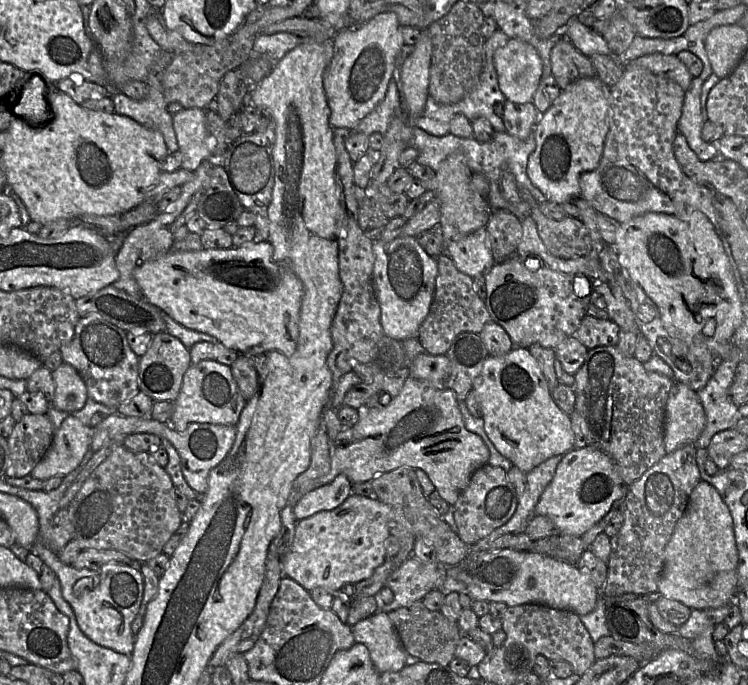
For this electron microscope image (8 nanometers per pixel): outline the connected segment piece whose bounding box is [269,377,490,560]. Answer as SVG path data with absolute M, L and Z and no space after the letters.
M409 377L400 393L383 408L363 409L360 419L353 426L353 437L347 443L337 444L331 456L330 471L313 482L306 482L299 492L291 491L289 504L281 511L281 528L269 546L270 552L277 552L280 560L289 551L294 539L296 523L293 513L294 504L308 492L331 483L339 474L344 474L352 484L370 482L376 476L390 472L399 467L407 466L422 469L430 478L436 491L450 505L453 506L461 493L467 487L471 475L480 467L488 463L489 449L482 438L465 428L463 416L458 407L458 399L451 389L437 389L426 381Z

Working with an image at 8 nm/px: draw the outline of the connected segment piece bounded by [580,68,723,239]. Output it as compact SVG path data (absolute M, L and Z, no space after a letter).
M624 68L624 73L621 79L617 82L616 85L610 88L610 96L609 96L609 109L608 109L608 124L609 131L605 139L603 154L600 160L598 167L592 171L587 171L581 174L580 176L580 188L581 188L581 197L587 201L587 203L597 212L604 214L617 222L624 223L632 220L635 217L644 215L646 213L655 212L655 213L665 213L669 215L673 215L676 217L685 217L689 216L694 211L700 211L706 215L706 217L710 220L710 222L718 230L718 235L723 236L723 233L720 228L720 221L718 217L718 213L713 204L712 193L705 186L699 185L691 180L681 169L679 163L677 162L674 150L673 150L673 142L675 136L678 132L677 124L679 118L682 115L682 109L685 98L685 90L681 88L679 84L674 82L673 80L655 74L647 69L643 68Z

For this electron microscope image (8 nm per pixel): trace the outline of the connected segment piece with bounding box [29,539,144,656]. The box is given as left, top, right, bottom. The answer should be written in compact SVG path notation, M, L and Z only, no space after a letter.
M39 539L29 549L56 573L61 584L62 596L71 605L81 631L94 643L130 656L135 643L131 624L139 612L144 594L144 579L141 570L119 562L109 562L98 570L77 569L73 565L61 562L58 553L50 550Z

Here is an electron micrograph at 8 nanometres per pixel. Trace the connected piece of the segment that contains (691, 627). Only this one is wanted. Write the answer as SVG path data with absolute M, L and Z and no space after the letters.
M731 605L715 609L691 609L686 622L678 628L678 634L692 640L693 656L701 659L721 660L715 650L712 633L714 626L722 623Z

